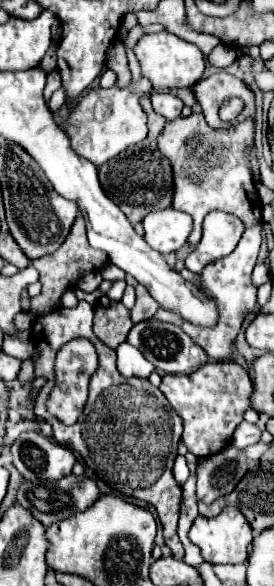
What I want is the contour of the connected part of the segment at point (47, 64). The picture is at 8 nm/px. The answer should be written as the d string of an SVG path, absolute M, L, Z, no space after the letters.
M54 40L52 42L52 48L46 52L46 56L40 60L40 64L38 64L38 68L40 70L44 70L44 72L54 72L56 70L56 58L58 58L58 40Z

